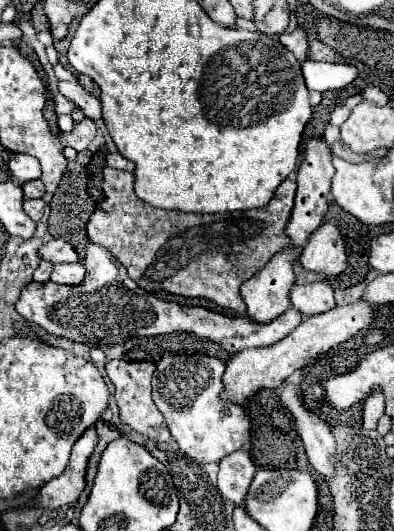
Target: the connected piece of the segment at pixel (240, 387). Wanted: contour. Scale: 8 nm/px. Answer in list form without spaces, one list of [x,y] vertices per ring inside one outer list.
[[[356,301],[344,307],[334,307],[326,313],[318,313],[302,321],[288,337],[282,341],[260,347],[260,349],[246,349],[240,353],[234,353],[226,365],[224,371],[224,389],[220,399],[226,403],[236,403],[246,407],[248,399],[254,397],[260,389],[276,389],[280,387],[296,369],[302,369],[304,365],[312,363],[318,355],[322,355],[320,347],[336,347],[338,343],[344,343],[346,339],[354,337],[356,333],[368,329],[374,321],[374,307],[366,301]]]

